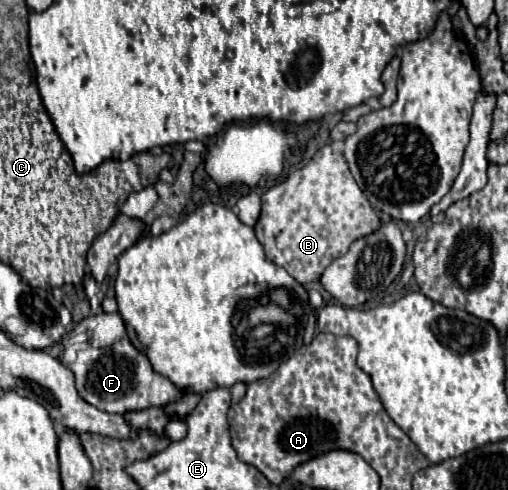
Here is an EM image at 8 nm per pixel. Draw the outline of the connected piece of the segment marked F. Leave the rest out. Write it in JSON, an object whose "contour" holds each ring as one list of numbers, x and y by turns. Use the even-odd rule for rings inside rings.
{"contour":[[128,333,122,335,116,343,108,347,88,347,84,351,78,351,78,359,68,365,76,377,76,389,80,391,80,397,94,405,96,409,104,409,108,413,126,413,126,411,142,411,148,407,160,407,180,401,182,391,174,387,168,379,154,373,152,363,144,353,140,353]]}

